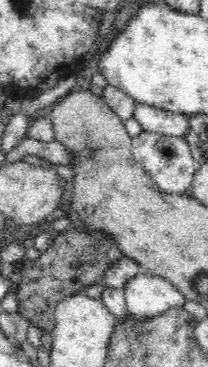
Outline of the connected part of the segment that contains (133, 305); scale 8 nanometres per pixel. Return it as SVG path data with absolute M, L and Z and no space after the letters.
M146 271L127 281L124 292L128 315L134 321L159 317L185 303L185 298L168 281Z

